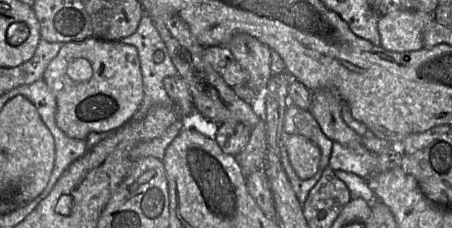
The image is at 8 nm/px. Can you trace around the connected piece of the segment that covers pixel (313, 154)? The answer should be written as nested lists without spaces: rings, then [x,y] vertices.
[[[285,134],[285,147],[296,175],[307,180],[318,171],[321,151],[314,143],[302,135]]]

